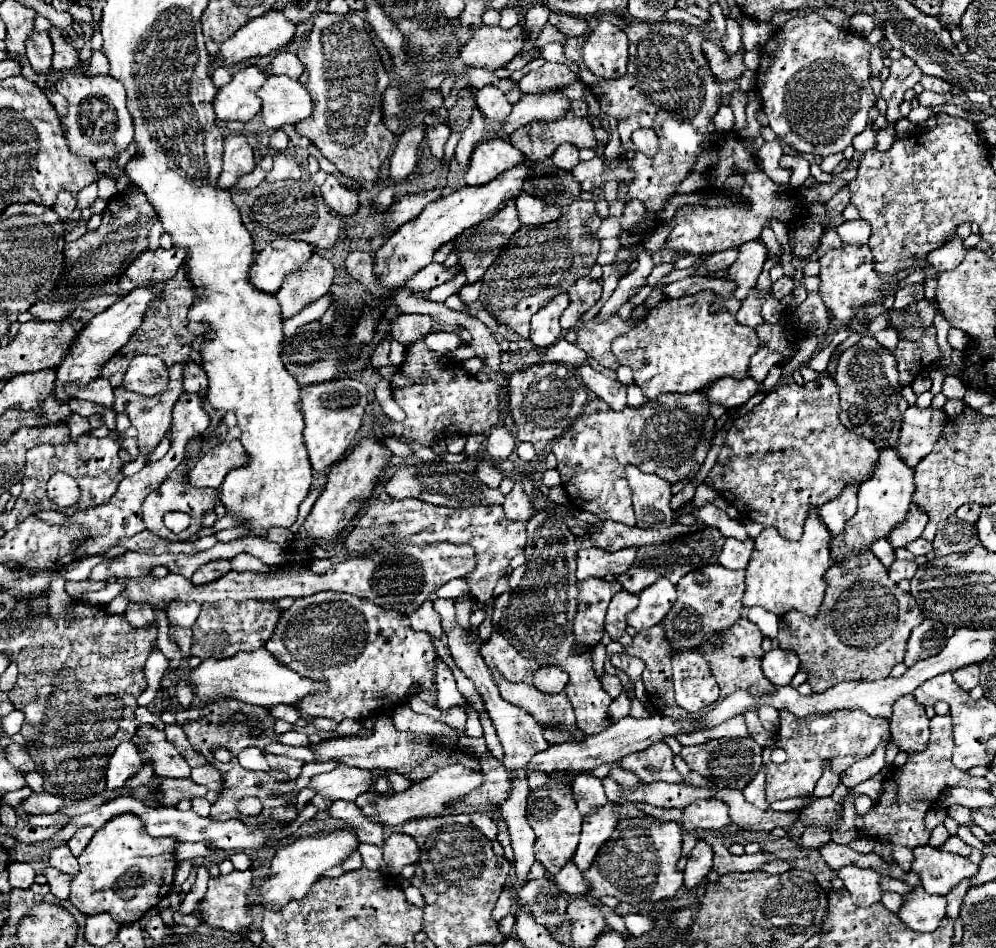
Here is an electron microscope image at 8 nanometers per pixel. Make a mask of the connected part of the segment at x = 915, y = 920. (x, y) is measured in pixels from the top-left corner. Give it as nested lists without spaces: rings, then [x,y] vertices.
[[[917,886],[909,898],[905,898],[899,918],[917,932],[933,932],[939,928],[941,920],[947,914],[947,900],[941,896],[927,894]]]

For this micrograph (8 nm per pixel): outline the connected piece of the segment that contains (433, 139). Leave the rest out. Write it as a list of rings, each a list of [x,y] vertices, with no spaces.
[[[433,124],[427,128],[427,134],[425,134],[425,140],[427,140],[427,146],[431,150],[431,154],[441,160],[443,158],[443,148],[445,148],[445,142],[449,138],[451,130],[447,124]]]

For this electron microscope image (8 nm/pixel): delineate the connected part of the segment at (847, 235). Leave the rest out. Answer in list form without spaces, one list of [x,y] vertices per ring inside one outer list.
[[[857,218],[851,222],[843,222],[837,228],[837,234],[843,240],[843,244],[867,244],[869,234],[871,234],[871,226],[865,220]]]

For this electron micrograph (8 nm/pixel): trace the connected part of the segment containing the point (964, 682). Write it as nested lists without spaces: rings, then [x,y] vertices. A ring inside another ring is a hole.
[[[971,664],[971,666],[965,666],[965,668],[959,668],[953,672],[953,678],[955,682],[963,688],[963,690],[973,690],[977,684],[979,684],[979,666],[977,664]]]

